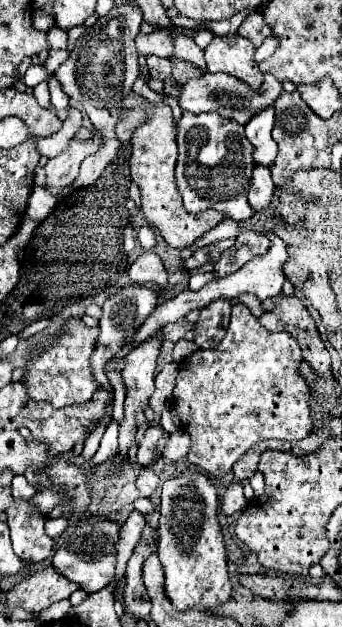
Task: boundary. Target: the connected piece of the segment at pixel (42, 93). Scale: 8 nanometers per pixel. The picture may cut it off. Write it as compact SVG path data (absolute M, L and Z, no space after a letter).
M41 81L35 89L33 89L33 97L37 99L37 103L43 107L43 109L53 109L51 101L49 101L49 87L45 81Z

